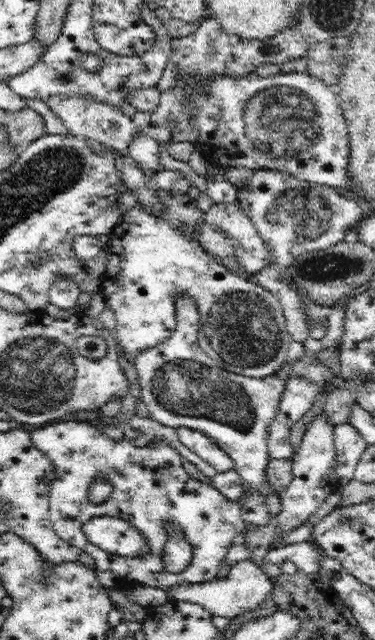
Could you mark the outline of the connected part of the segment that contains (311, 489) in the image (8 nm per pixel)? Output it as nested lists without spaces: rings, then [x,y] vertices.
[[[321,413],[307,425],[299,450],[292,456],[293,480],[291,484],[279,495],[282,502],[282,510],[275,517],[274,523],[279,525],[279,532],[272,547],[282,547],[286,544],[289,531],[297,528],[311,518],[317,508],[327,500],[329,494],[340,490],[340,480],[336,473],[336,448],[334,443],[335,425],[327,419],[327,415]]]

